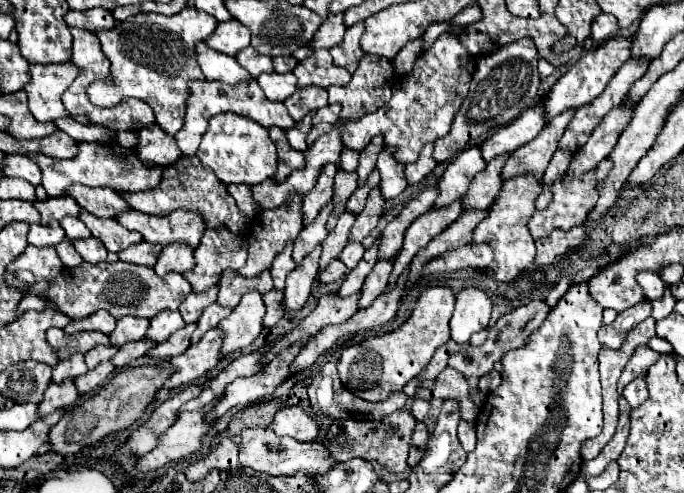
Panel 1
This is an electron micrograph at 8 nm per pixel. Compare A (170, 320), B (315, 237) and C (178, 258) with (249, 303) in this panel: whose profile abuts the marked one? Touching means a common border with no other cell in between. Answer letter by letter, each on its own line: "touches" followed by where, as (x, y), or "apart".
A: apart
B: apart
C: apart

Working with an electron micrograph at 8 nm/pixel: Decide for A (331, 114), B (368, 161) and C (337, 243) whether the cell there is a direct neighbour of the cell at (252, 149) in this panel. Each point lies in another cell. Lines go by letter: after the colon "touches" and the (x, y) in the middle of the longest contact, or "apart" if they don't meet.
A: apart
B: apart
C: apart

